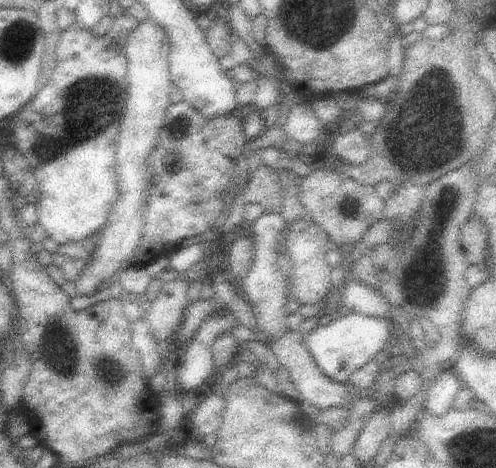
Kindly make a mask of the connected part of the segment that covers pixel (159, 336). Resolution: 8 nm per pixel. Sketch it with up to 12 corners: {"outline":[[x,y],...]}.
{"outline":[[189,278],[165,281],[149,305],[149,330],[163,344],[184,319]]}

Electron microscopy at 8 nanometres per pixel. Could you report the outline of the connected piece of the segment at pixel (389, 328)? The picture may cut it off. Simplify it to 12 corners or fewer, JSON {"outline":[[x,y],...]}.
{"outline":[[345,313],[305,335],[337,384],[379,359],[393,324]]}

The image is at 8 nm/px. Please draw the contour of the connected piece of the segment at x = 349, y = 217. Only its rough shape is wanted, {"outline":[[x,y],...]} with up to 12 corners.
{"outline":[[320,163],[301,180],[307,216],[338,247],[383,219],[374,187]]}

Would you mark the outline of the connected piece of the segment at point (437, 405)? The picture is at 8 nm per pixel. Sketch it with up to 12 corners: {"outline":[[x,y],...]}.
{"outline":[[439,367],[425,407],[431,416],[449,412],[461,389],[453,370]]}

